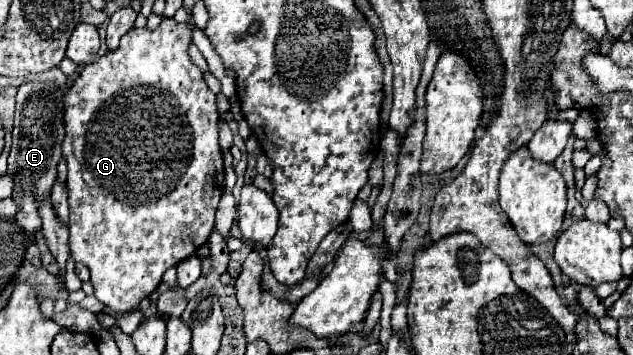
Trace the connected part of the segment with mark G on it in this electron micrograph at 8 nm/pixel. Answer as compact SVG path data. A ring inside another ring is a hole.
M162 18L160 26L154 30L148 28L134 28L128 34L122 36L116 50L108 50L102 54L96 62L86 64L78 78L72 82L72 86L66 88L62 96L64 104L64 142L62 142L62 156L68 164L68 204L70 204L70 256L76 262L82 262L88 266L92 274L94 294L96 298L108 306L114 314L128 314L138 308L138 304L148 298L160 284L162 274L170 266L178 266L188 256L196 254L200 246L206 244L212 228L214 228L214 212L218 208L220 196L222 196L222 182L224 182L224 162L222 162L222 150L218 144L218 112L216 112L216 94L206 86L202 78L202 70L192 64L186 48L192 40L192 34L186 26L176 24L172 18Z

